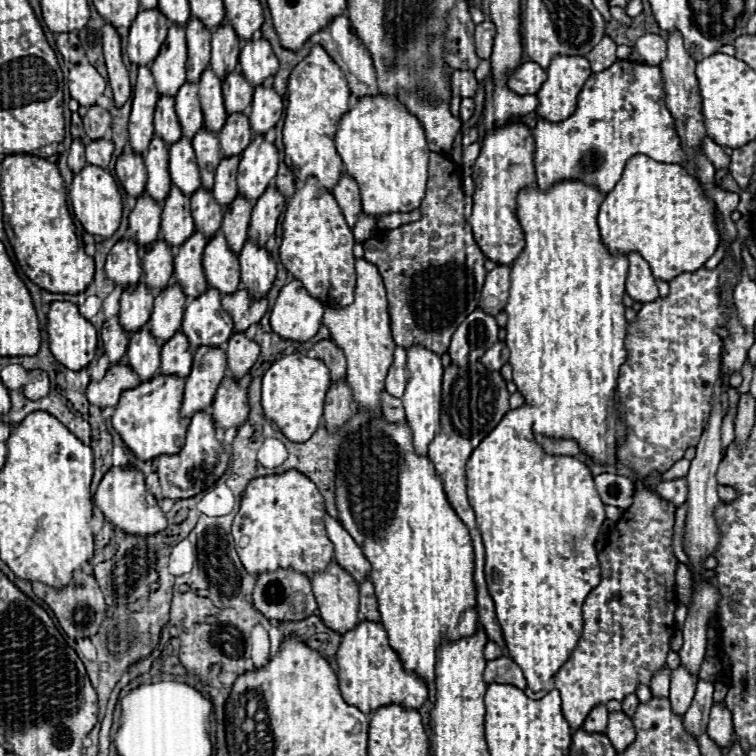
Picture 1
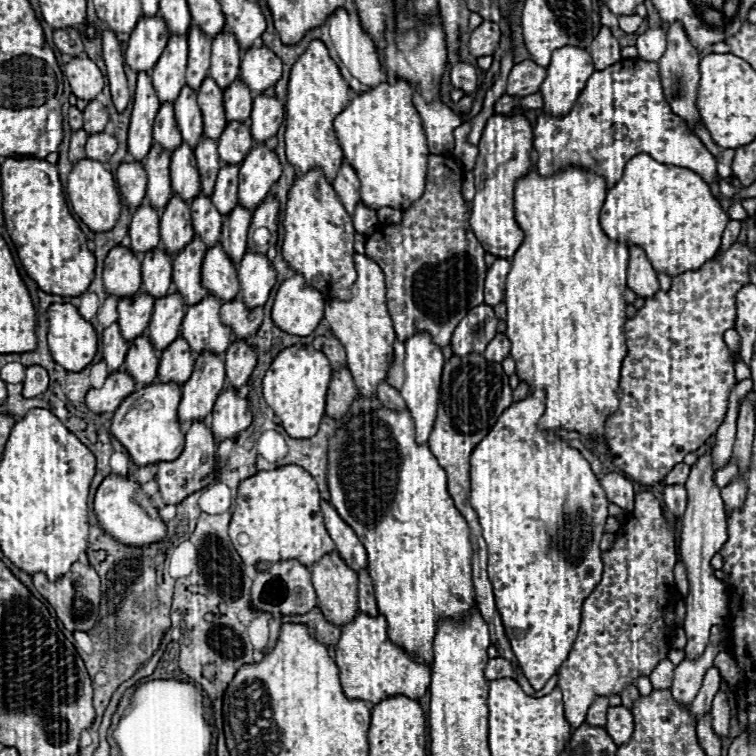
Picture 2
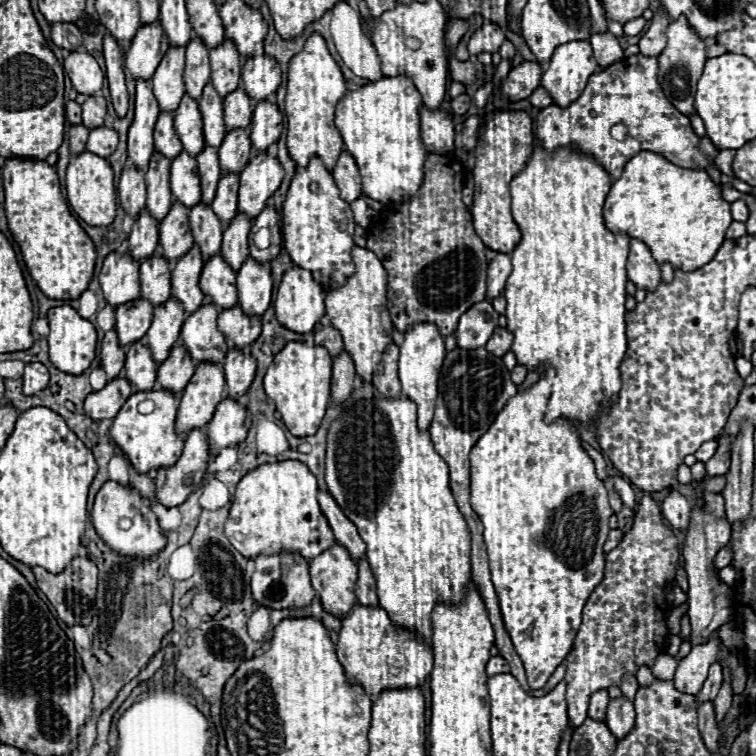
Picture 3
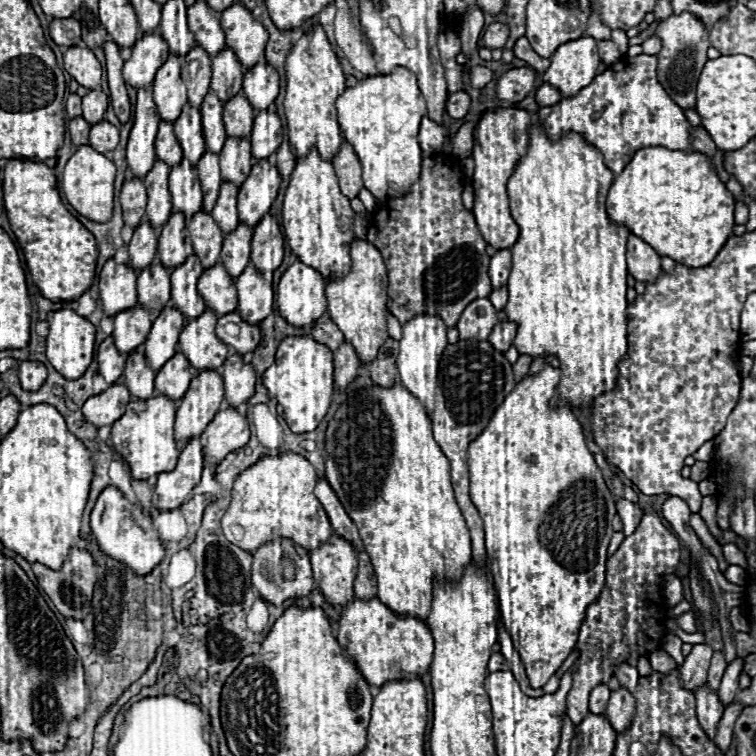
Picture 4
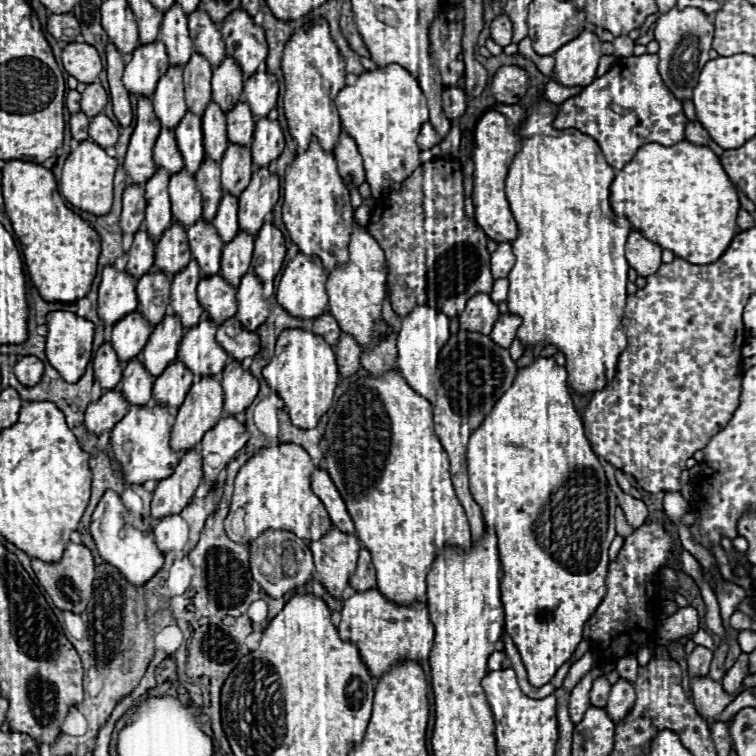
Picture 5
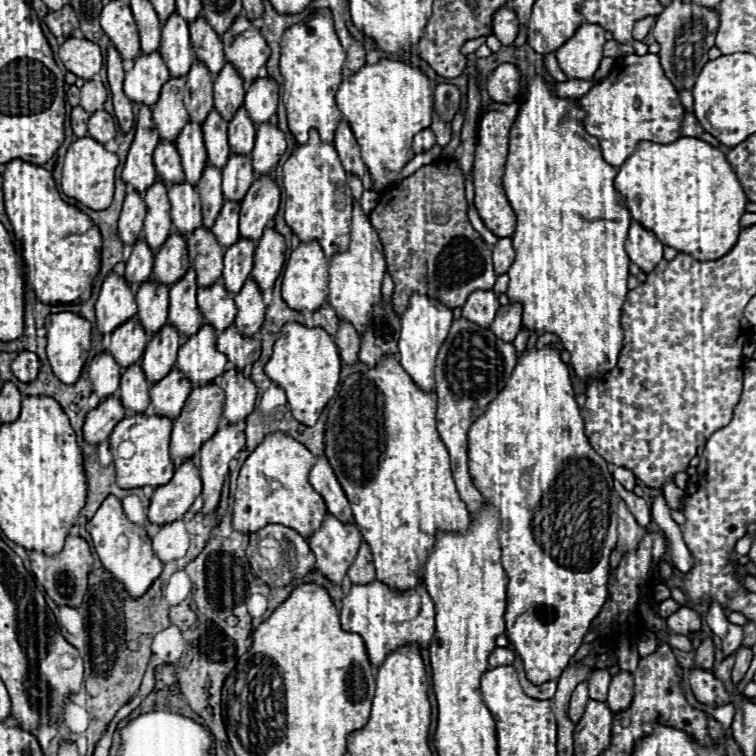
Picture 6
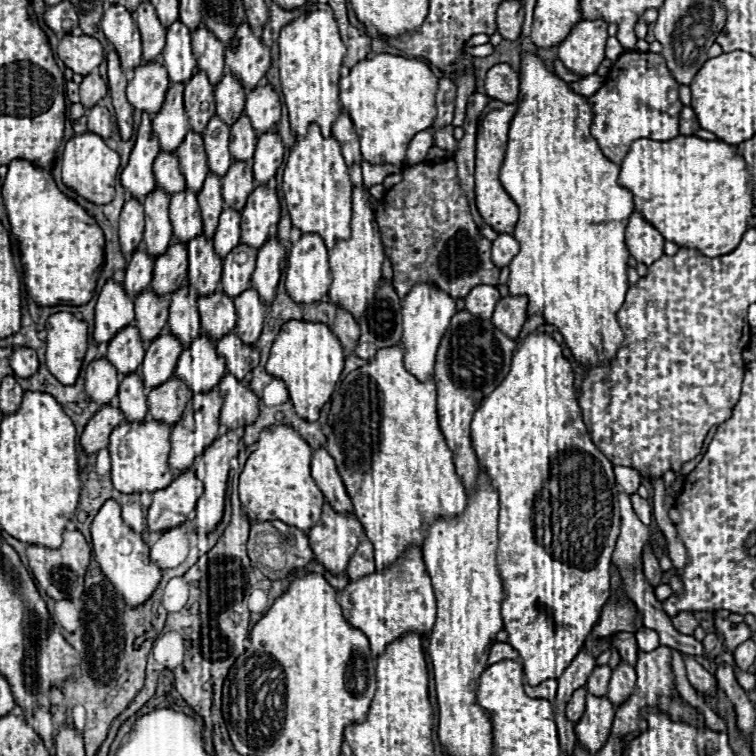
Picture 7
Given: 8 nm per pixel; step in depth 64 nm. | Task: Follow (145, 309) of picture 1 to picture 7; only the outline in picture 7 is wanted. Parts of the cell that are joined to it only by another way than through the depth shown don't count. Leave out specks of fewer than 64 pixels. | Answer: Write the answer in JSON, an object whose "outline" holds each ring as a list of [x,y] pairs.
{"outline":[[[126,326],[108,344],[106,360],[118,370],[120,376],[134,374],[144,360],[144,342],[136,326]]]}

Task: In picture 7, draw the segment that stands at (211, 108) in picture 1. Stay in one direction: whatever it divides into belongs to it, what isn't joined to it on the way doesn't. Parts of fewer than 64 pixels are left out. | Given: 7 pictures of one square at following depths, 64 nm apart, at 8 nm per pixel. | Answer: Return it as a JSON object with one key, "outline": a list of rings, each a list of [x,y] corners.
{"outline":[[[214,116],[208,122],[208,128],[204,132],[204,146],[208,154],[210,172],[220,178],[224,178],[232,166],[232,156],[228,152],[228,140],[230,140],[230,128],[218,116]]]}

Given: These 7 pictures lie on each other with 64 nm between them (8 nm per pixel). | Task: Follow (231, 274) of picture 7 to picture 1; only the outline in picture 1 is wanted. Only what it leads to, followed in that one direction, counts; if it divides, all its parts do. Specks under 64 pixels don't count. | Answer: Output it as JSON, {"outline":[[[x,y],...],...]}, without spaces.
{"outline":[[[238,196],[226,210],[224,210],[224,220],[222,220],[222,234],[228,242],[228,248],[234,254],[242,252],[242,246],[248,238],[248,226],[250,226],[250,212],[252,212],[252,202],[246,198]]]}

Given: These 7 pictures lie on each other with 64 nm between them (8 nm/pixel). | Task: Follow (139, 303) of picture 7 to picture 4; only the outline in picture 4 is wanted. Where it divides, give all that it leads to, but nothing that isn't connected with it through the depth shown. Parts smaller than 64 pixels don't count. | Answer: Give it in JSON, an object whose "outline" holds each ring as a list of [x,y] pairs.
{"outline":[[[160,264],[144,268],[138,276],[136,290],[140,306],[158,316],[164,310],[164,304],[170,300],[170,272]]]}

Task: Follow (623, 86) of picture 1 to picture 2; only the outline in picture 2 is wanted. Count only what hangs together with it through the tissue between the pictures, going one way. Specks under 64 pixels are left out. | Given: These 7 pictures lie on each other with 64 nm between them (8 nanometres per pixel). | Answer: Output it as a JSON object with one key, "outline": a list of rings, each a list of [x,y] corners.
{"outline":[[[626,58],[606,70],[596,70],[566,116],[542,112],[534,126],[534,148],[538,150],[542,176],[554,174],[564,166],[584,166],[604,176],[608,188],[622,178],[624,164],[640,152],[650,154],[658,162],[688,168],[706,182],[716,178],[716,158],[690,132],[686,120],[670,110],[662,94],[658,64],[642,58]]]}

